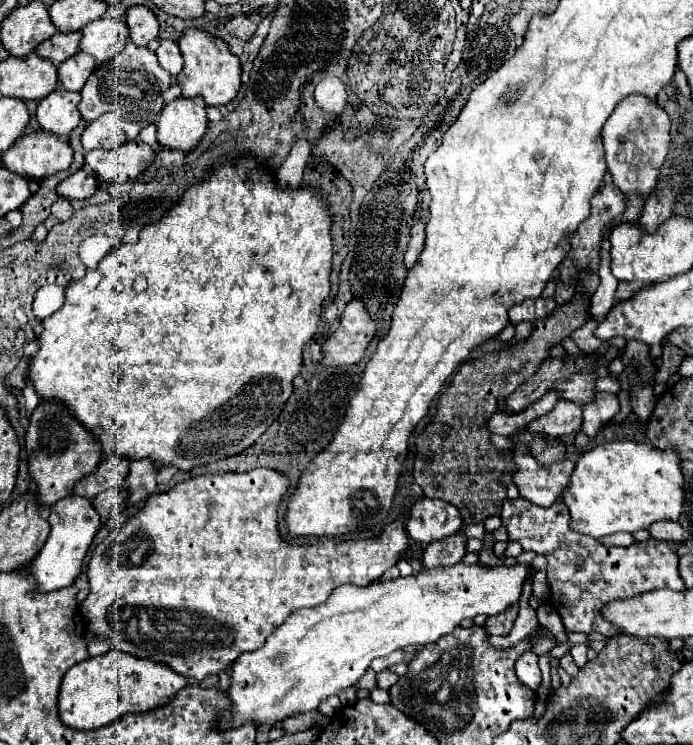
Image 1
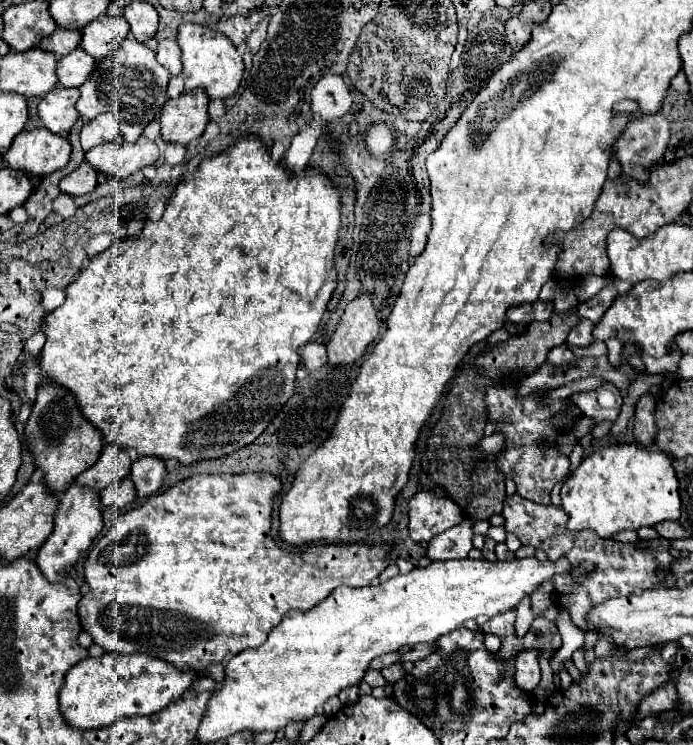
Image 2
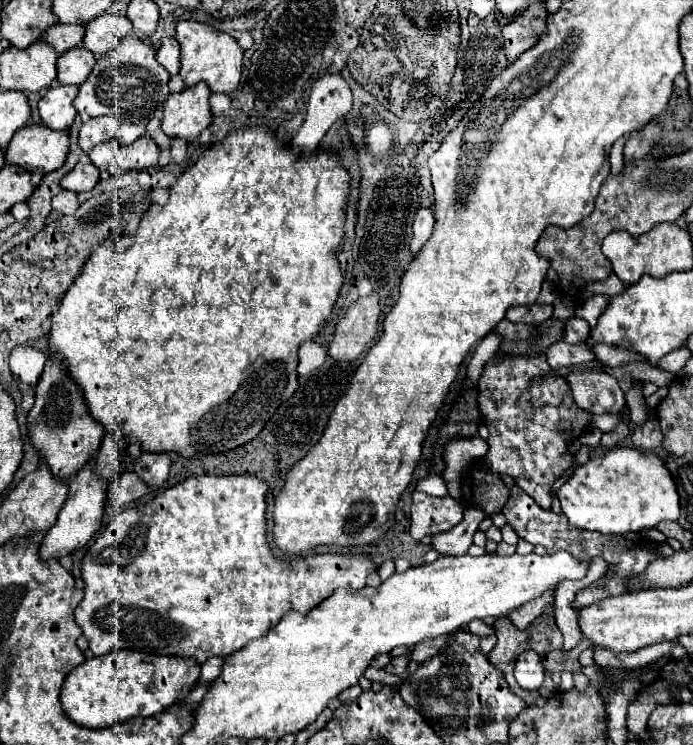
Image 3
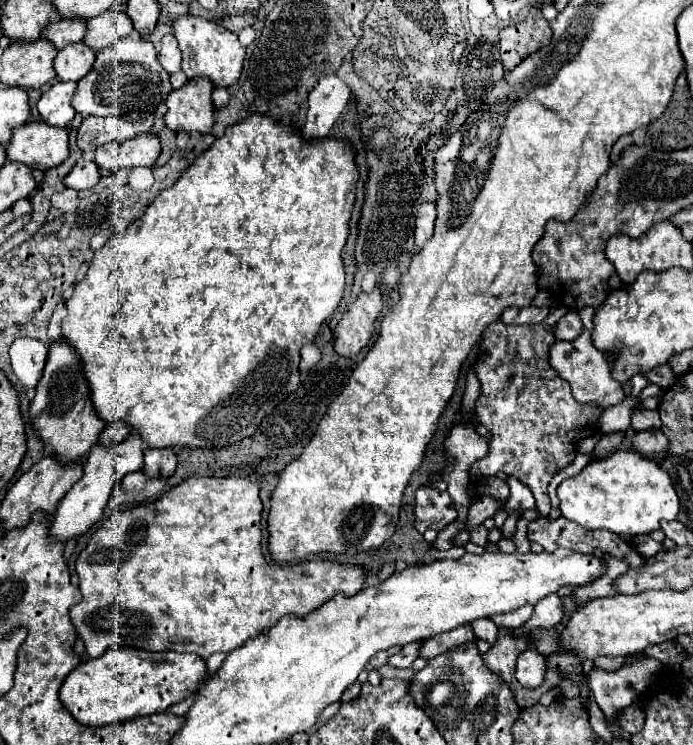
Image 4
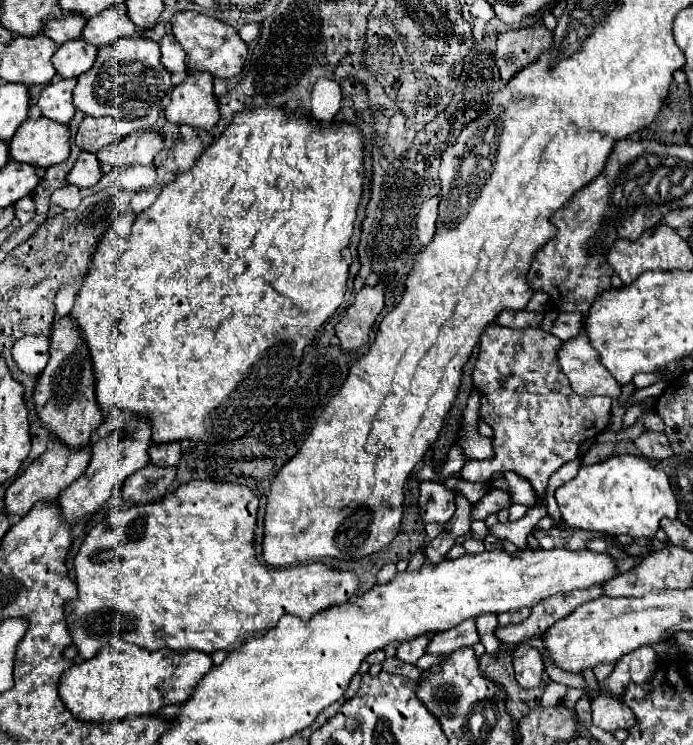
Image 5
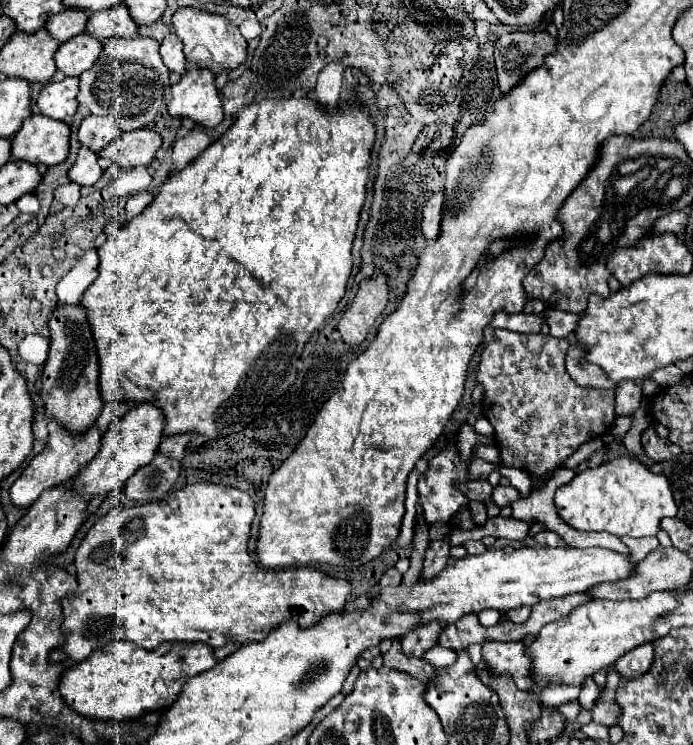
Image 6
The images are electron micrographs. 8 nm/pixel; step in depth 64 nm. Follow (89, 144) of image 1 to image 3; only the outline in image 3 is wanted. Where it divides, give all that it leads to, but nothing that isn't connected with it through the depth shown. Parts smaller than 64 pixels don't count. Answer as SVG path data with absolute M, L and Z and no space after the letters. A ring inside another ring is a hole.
M100 116L100 118L90 118L88 122L82 124L80 128L80 138L78 138L78 146L84 152L90 152L96 144L100 142L108 142L112 138L118 136L120 130L120 120L112 118L112 116Z

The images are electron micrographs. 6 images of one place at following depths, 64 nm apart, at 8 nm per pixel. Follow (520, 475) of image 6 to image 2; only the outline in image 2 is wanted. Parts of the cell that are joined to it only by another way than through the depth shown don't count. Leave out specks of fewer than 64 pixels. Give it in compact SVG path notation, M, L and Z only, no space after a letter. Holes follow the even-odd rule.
M520 494L508 496L504 500L504 512L502 512L506 524L504 528L518 536L518 540L524 546L534 546L540 548L552 558L552 562L562 558L568 558L572 562L572 574L560 574L560 578L552 578L554 590L556 590L556 602L558 608L564 608L572 616L572 624L578 626L582 632L592 630L588 626L588 610L592 606L598 606L600 602L612 598L612 596L630 596L638 592L638 588L656 588L656 586L666 586L666 588L676 588L676 578L670 572L670 566L674 562L674 556L670 554L670 542L664 538L654 538L654 540L638 540L634 544L622 544L614 540L602 540L592 532L572 532L566 528L568 514L562 506L540 506L536 502L530 502L522 498ZM662 570L664 578L660 578L656 572ZM588 574L582 584L574 584L574 578Z

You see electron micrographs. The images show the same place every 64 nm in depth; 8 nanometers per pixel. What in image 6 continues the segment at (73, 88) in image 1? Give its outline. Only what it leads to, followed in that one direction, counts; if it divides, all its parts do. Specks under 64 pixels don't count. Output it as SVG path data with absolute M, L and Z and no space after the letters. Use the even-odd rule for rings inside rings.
M78 34L58 46L54 62L58 70L64 72L64 76L80 76L82 72L94 66L100 50L102 44L96 38L88 34Z

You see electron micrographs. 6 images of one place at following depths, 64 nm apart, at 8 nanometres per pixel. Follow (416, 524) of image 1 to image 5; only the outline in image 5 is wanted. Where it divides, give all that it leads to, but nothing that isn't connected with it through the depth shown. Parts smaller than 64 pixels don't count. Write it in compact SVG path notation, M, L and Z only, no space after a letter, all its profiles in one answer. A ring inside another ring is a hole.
M422 482L418 508L420 508L420 518L426 524L430 522L446 524L454 514L454 492L448 490L444 484Z

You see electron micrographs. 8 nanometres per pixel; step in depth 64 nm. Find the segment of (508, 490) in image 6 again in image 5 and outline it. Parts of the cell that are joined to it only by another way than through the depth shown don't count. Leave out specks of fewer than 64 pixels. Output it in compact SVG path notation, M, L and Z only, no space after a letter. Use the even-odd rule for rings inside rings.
M490 490L482 500L472 506L472 520L486 520L490 514L496 514L502 508L510 506L510 494L504 490Z

